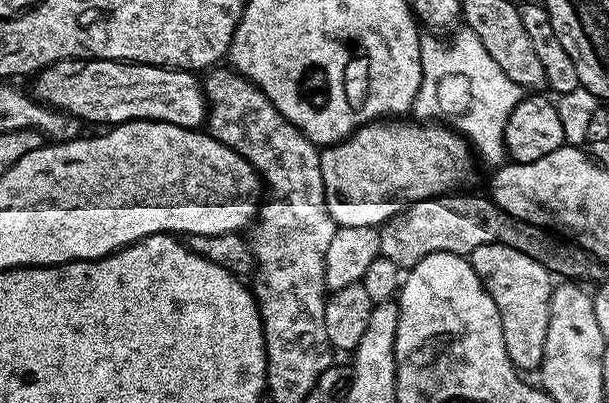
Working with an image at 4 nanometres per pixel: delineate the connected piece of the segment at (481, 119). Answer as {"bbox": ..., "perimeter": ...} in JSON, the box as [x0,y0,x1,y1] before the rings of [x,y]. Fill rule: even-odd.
{"bbox":[412,28,523,164],"perimeter":[[[461,28],[461,31],[454,36],[450,42],[444,42],[444,37],[428,36],[421,39],[421,83],[417,99],[413,101],[412,113],[418,114],[421,120],[436,120],[441,124],[448,124],[458,134],[464,136],[471,143],[472,149],[485,162],[501,164],[506,161],[505,153],[505,129],[507,120],[523,97],[521,87],[491,60],[491,55],[487,53],[487,48],[483,48],[483,40],[475,36],[475,32],[468,28]]]}

